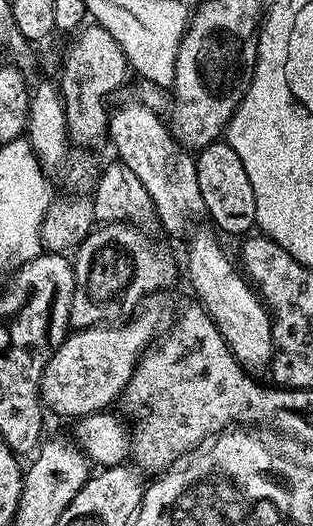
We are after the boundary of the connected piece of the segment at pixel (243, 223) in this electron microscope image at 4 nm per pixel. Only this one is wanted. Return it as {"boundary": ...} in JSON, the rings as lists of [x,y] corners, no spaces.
{"boundary":[[[225,140],[209,142],[207,146],[203,146],[197,151],[196,180],[200,180],[200,196],[204,200],[204,211],[208,218],[210,214],[211,220],[215,222],[213,225],[223,235],[226,233],[246,236],[255,229],[254,186],[248,180],[248,172],[244,172],[244,164],[240,164],[240,156],[236,156],[236,152],[232,152],[232,148]]]}

